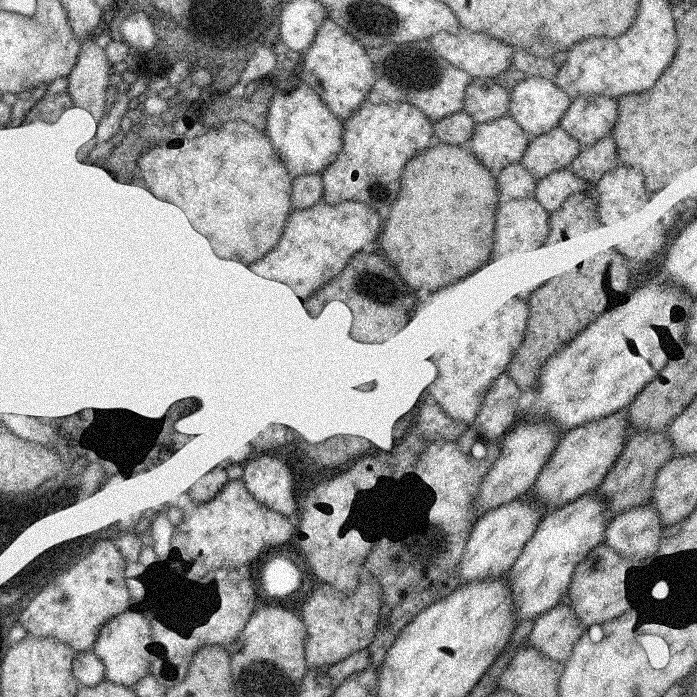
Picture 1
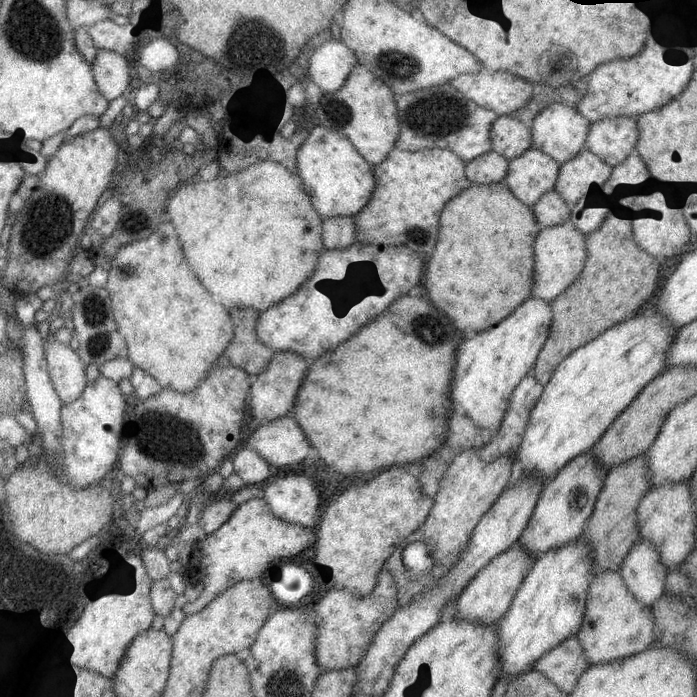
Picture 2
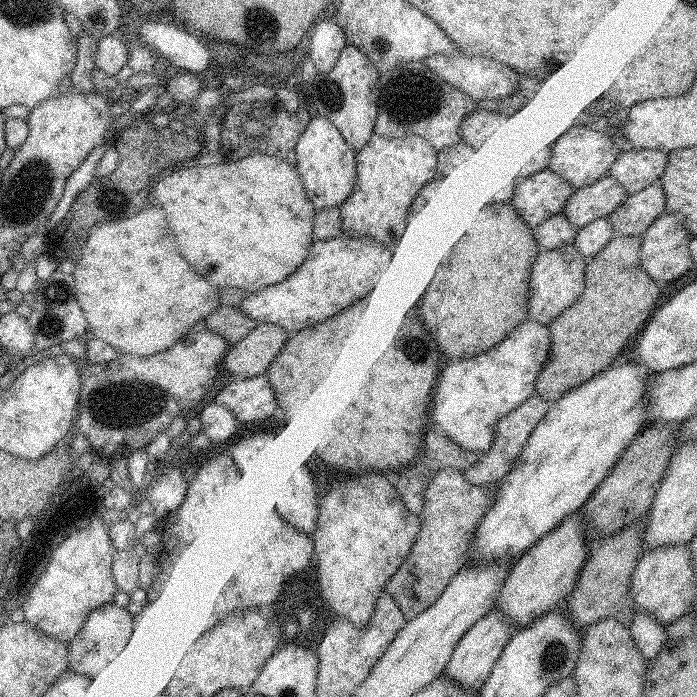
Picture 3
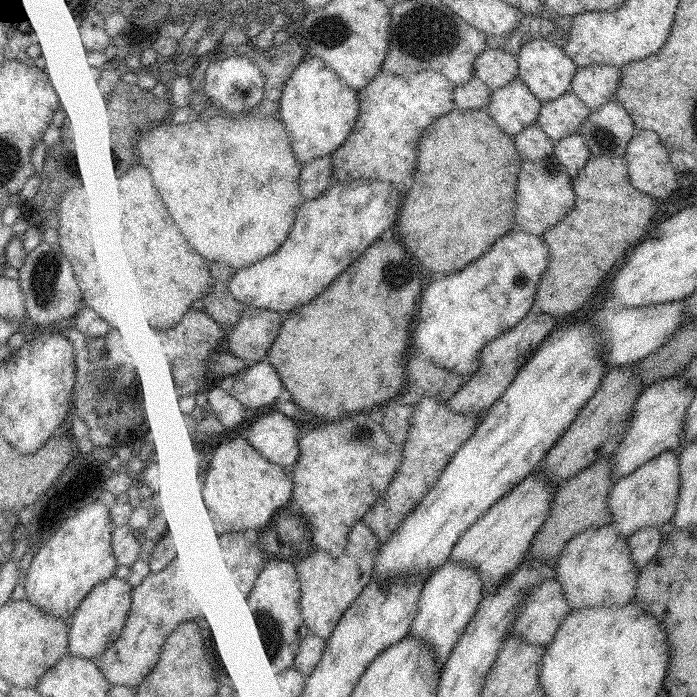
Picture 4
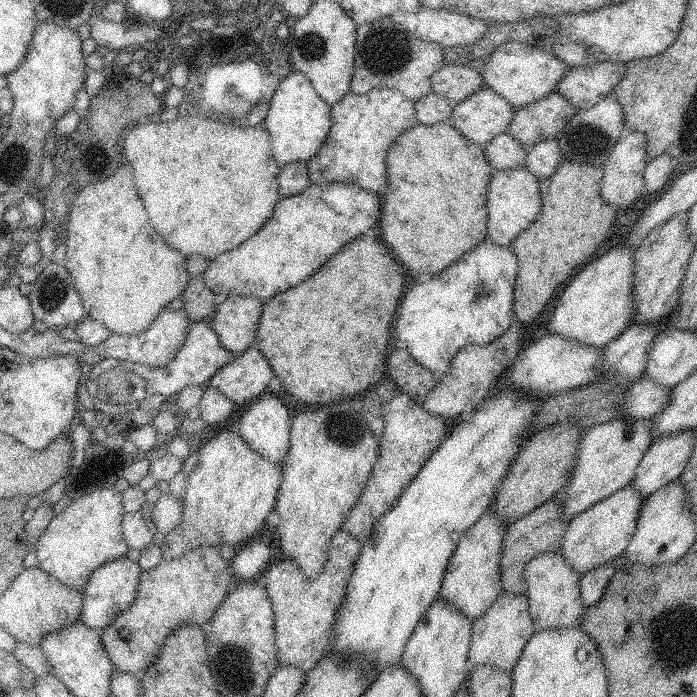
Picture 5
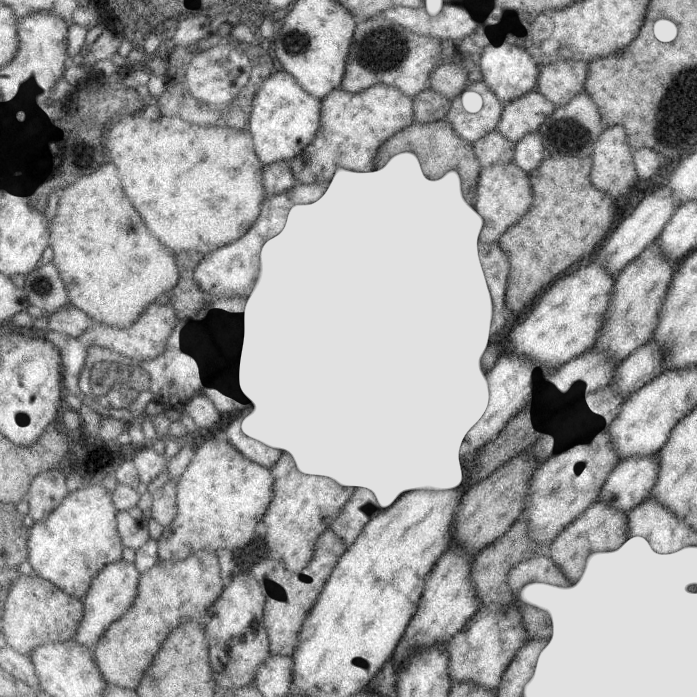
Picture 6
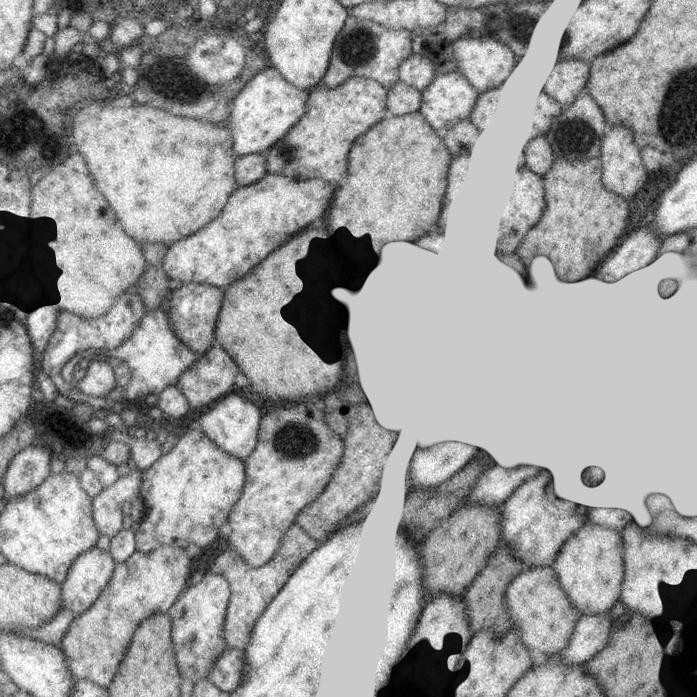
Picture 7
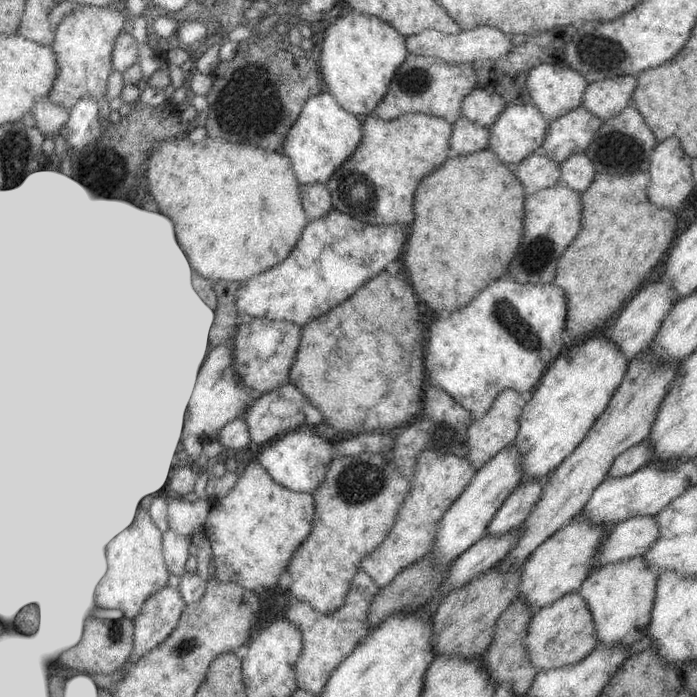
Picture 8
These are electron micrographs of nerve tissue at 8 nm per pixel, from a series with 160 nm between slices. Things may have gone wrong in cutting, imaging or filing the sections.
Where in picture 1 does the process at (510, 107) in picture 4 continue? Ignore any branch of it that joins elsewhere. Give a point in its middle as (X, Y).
(498, 143)

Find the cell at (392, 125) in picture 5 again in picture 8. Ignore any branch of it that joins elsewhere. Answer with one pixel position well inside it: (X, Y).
(377, 186)

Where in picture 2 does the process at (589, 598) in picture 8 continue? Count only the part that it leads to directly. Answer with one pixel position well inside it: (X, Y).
(667, 517)

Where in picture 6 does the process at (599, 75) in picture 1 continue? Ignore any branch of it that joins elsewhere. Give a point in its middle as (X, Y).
(608, 20)

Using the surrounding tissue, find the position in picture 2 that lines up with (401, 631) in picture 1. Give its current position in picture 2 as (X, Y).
(426, 631)

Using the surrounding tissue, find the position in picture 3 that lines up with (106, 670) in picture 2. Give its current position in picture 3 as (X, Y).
(69, 645)

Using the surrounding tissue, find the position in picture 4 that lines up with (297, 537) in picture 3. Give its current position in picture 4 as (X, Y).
(287, 476)

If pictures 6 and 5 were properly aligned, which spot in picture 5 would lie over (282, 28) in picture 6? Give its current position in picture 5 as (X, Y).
(292, 27)

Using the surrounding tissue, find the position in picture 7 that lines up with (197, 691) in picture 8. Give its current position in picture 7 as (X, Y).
(119, 648)

